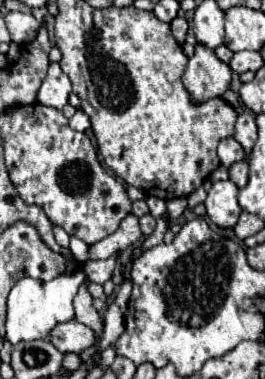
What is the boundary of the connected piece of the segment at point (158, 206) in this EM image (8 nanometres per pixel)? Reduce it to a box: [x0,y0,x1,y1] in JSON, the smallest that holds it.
[147,196,167,218]

